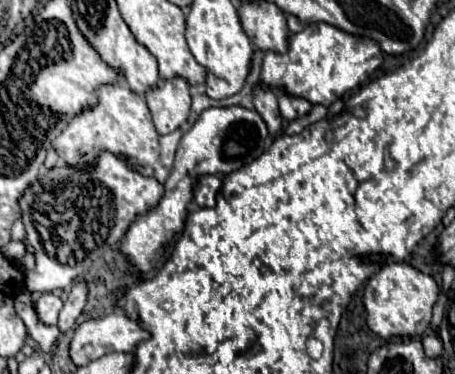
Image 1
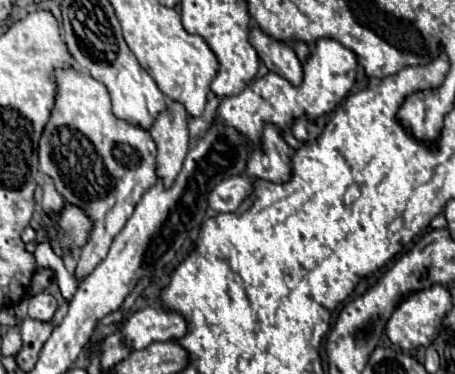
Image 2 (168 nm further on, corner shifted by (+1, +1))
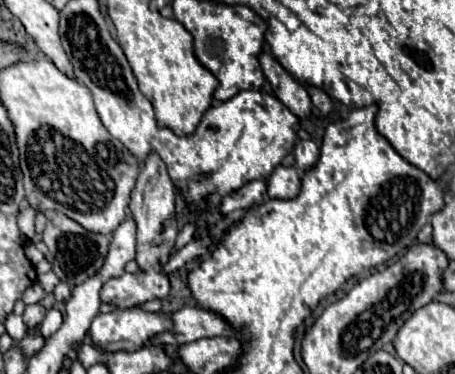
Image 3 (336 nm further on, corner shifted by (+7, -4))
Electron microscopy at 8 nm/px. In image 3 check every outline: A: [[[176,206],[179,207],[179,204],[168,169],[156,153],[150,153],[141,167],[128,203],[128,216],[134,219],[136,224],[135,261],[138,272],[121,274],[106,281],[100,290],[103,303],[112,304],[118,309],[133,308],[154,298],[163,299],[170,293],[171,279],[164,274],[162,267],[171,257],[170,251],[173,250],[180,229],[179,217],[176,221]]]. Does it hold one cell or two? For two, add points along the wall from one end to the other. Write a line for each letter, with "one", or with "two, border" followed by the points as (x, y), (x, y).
A: one

